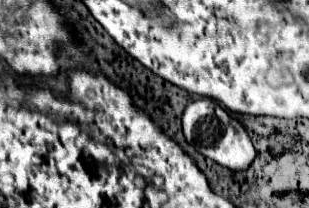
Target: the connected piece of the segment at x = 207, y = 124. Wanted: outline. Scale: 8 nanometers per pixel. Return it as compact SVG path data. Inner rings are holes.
M210 99L192 101L184 109L184 115L182 115L182 131L184 131L184 139L198 153L202 153L206 159L212 159L230 171L246 171L256 157L256 149L254 149L246 129L240 125L238 119L234 119L216 101L210 101Z

